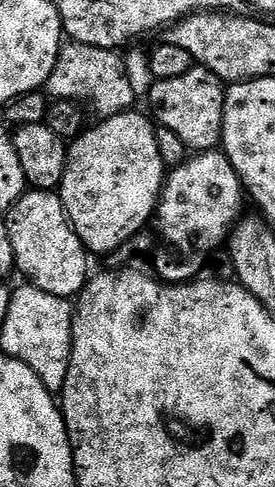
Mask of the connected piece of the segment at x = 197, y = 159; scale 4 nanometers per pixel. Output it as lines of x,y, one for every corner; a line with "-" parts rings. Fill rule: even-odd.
222,151
195,153
174,166
166,174
153,218
153,225
171,245
156,248
154,274
166,284
182,282
187,259
203,255
207,249
215,249
228,240
230,229
240,218
243,197
245,201
243,182
-
169,263
173,263
173,277

